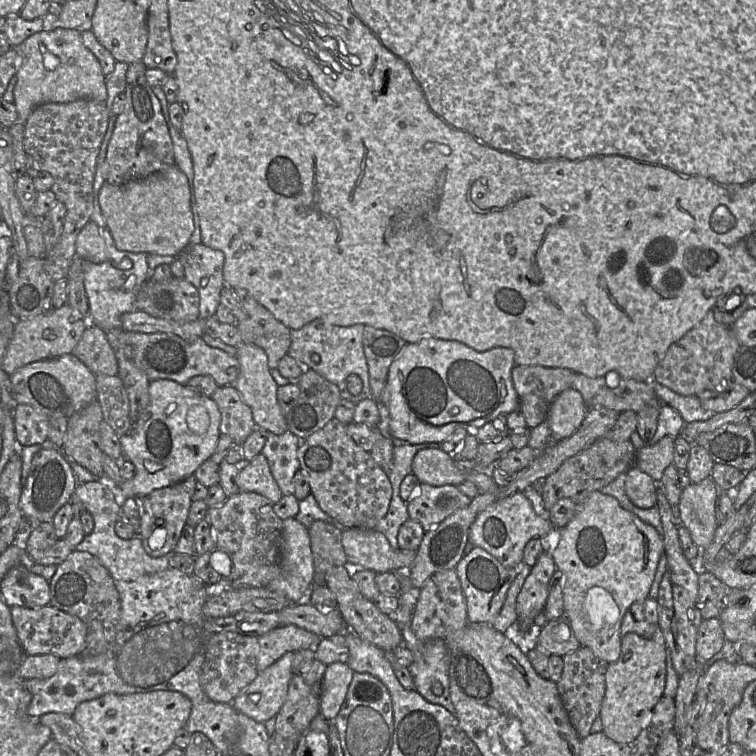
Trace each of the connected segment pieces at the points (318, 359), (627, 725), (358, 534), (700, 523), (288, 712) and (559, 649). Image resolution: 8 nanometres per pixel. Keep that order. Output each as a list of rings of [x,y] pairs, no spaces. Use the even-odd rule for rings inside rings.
[[[316,319],[298,330],[290,330],[291,345],[287,354],[305,369],[314,370],[335,385],[346,382],[348,376],[355,374],[361,378],[363,386],[370,388],[368,365],[363,350],[364,326],[338,326],[324,319]]]
[[[661,629],[651,638],[636,633],[628,633],[621,639],[619,658],[609,663],[605,673],[605,695],[600,709],[602,732],[616,743],[627,744],[633,741],[643,729],[652,709],[663,696],[666,683],[666,644]]]
[[[346,528],[342,530],[341,540],[350,567],[372,570],[377,574],[410,568],[416,557],[416,551],[393,549],[385,535],[375,529]]]
[[[708,477],[688,485],[680,497],[682,525],[688,529],[693,542],[701,549],[711,544],[718,527],[716,503],[719,492],[717,485]]]
[[[314,659],[309,669],[293,674],[284,704],[276,716],[275,732],[284,739],[303,732],[320,714],[322,681],[327,665]]]
[[[565,615],[546,622],[531,639],[531,643],[548,655],[565,656],[579,647],[570,621]]]

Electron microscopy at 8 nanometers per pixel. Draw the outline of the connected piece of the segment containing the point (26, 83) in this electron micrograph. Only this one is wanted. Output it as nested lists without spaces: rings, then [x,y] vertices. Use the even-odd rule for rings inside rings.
[[[64,28],[42,30],[28,37],[16,49],[19,62],[14,104],[21,121],[26,123],[31,112],[45,103],[70,103],[78,99],[106,102],[106,78],[97,58],[83,44],[79,31]]]

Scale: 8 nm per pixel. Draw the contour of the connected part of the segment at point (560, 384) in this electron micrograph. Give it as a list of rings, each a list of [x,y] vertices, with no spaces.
[[[538,365],[513,367],[512,382],[519,398],[519,410],[528,428],[546,421],[551,403],[561,392],[571,388],[575,374],[567,368]]]

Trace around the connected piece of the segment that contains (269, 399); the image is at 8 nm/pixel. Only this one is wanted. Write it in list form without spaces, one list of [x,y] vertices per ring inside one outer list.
[[[241,343],[237,347],[236,358],[240,364],[240,372],[233,386],[251,408],[256,426],[277,435],[283,434],[288,429],[286,417],[278,403],[278,385],[271,375],[266,352],[257,345]]]

